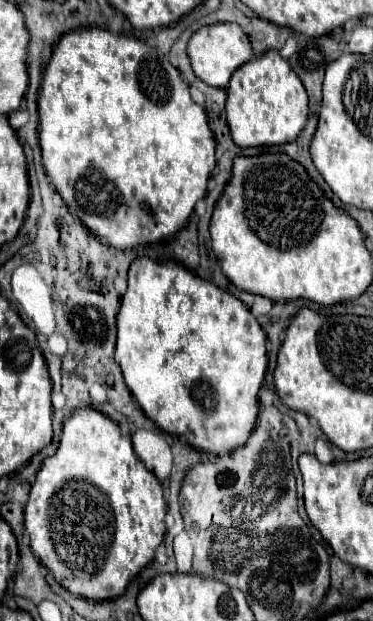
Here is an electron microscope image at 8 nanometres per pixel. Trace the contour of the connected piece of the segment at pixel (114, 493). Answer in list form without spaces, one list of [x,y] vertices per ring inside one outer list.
[[[83,407],[65,419],[55,455],[47,457],[37,471],[25,507],[25,531],[29,533],[33,553],[67,591],[95,601],[115,599],[155,557],[155,549],[165,535],[165,511],[161,483],[135,455],[131,439],[99,409]]]

